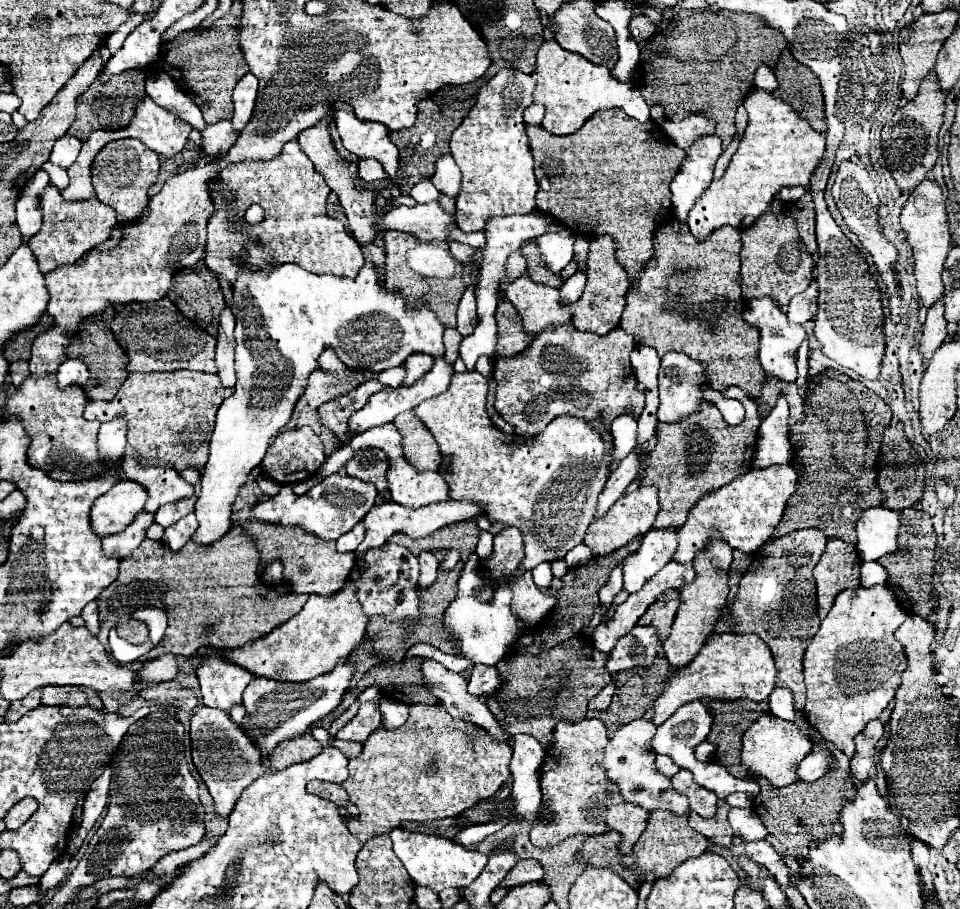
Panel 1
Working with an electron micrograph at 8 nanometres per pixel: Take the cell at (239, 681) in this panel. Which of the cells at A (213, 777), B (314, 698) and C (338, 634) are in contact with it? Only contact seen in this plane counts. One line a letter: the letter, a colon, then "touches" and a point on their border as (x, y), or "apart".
A: touches (217, 708)
B: touches (244, 690)
C: touches (234, 663)

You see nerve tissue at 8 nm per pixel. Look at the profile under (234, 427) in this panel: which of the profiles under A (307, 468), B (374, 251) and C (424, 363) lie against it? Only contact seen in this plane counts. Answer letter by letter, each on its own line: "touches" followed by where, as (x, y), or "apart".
A: touches (269, 444)
B: touches (375, 270)
C: touches (419, 352)

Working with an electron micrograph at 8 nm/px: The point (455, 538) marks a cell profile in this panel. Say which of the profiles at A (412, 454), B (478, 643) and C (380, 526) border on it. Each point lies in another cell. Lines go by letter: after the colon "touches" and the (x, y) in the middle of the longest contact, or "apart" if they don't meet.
A: apart
B: touches (468, 556)
C: touches (429, 535)

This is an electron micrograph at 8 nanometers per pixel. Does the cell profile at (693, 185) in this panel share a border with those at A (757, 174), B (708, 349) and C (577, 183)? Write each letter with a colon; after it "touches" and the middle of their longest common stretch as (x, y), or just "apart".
A: touches (698, 199)
B: touches (677, 219)
C: touches (670, 184)

